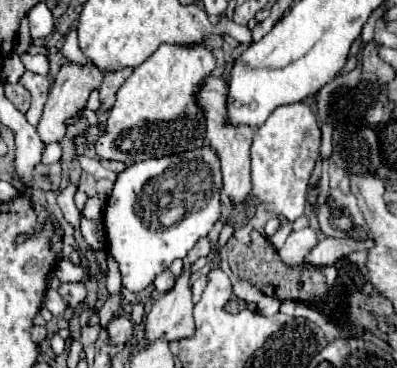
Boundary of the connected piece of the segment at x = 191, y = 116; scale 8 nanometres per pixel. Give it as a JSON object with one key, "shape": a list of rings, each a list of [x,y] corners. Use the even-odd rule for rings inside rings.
{"shape":[[[162,44],[144,64],[134,68],[130,78],[120,86],[116,94],[116,104],[108,114],[106,132],[96,140],[96,154],[106,160],[118,160],[130,166],[132,162],[144,162],[150,158],[162,158],[172,154],[184,154],[194,148],[204,148],[206,144],[206,112],[198,104],[198,94],[206,78],[214,72],[216,58],[212,50],[204,44]]]}

